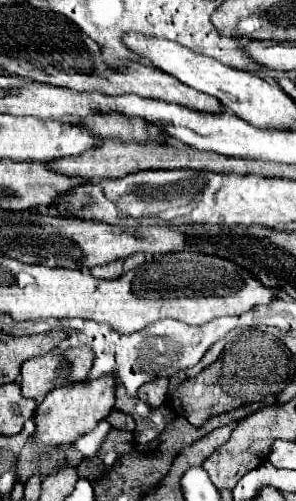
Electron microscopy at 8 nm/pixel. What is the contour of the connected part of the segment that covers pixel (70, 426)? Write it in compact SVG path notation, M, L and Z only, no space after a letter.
M106 373L94 381L80 381L76 385L52 389L36 411L36 435L38 445L64 445L74 443L80 435L92 431L100 419L104 419L114 407L114 375Z

